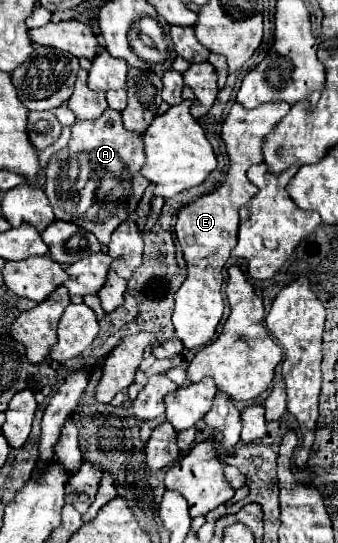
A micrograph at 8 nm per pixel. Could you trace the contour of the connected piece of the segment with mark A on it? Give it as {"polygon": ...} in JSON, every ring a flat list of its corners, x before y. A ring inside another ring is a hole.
{"polygon":[[106,108,104,114,96,120,74,122,68,146,50,156,44,192,58,220,74,222,76,226,90,230,100,240,100,244,108,244,110,234,136,210,146,186,150,184,140,174,142,164,142,138,138,134,130,134,130,130,122,126,120,112],[90,178,100,180,100,190,98,196,84,198,80,196,80,188,84,188],[82,200,86,204,86,210,80,208]]}

